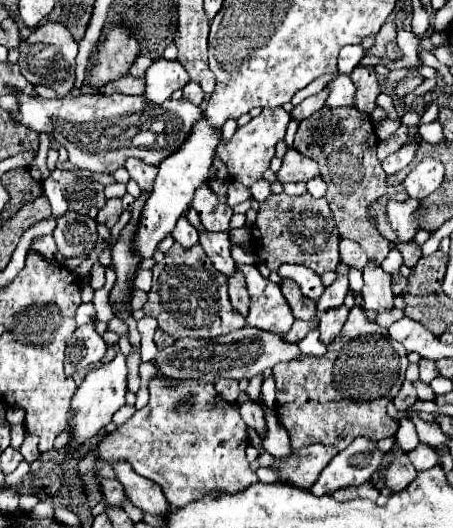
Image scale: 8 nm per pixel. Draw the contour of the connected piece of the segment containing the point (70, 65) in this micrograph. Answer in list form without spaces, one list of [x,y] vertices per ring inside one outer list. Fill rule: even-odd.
[[[46,21],[38,25],[28,39],[20,43],[20,57],[18,65],[22,75],[32,83],[32,85],[48,85],[52,87],[60,97],[68,95],[74,87],[74,59],[78,55],[78,43],[74,41],[72,33],[58,21]]]

